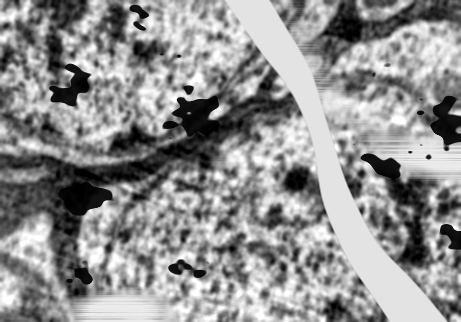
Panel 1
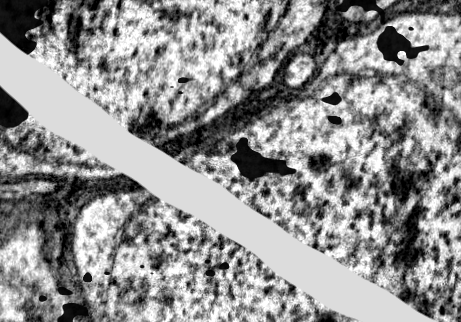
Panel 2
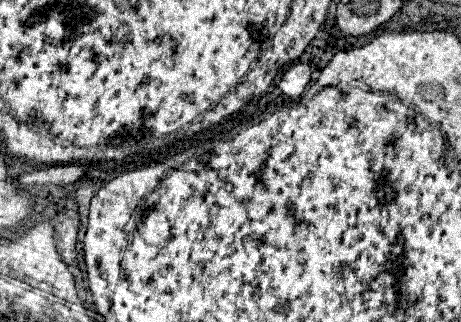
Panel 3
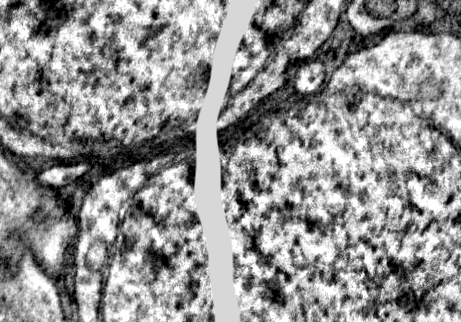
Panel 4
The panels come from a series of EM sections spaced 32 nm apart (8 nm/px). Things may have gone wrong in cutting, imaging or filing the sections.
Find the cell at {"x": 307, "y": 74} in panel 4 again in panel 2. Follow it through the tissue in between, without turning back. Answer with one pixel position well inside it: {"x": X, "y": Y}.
{"x": 299, "y": 70}

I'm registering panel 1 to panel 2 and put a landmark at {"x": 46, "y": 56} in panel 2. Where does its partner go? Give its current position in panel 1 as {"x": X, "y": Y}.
{"x": 25, "y": 71}

